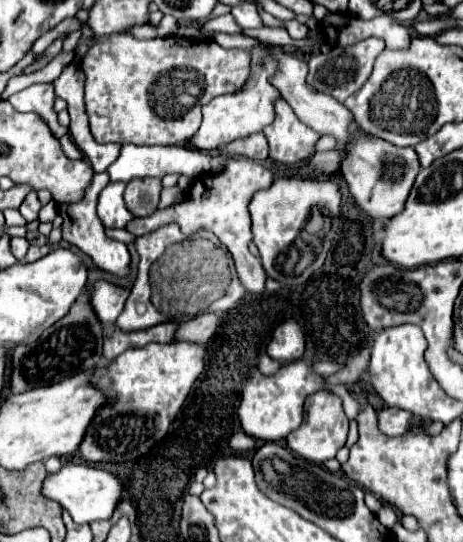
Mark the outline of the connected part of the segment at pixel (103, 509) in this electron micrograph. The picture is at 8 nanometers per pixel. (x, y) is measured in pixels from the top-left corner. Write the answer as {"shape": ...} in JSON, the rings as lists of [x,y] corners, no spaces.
{"shape":[[[74,463],[74,465],[66,465],[62,467],[56,475],[50,475],[48,479],[44,479],[42,491],[48,495],[48,499],[58,501],[74,519],[74,523],[78,525],[90,525],[94,521],[106,521],[114,515],[116,507],[122,503],[124,495],[122,495],[122,483],[108,471],[104,469],[96,469],[96,467],[88,467],[84,463]]]}

